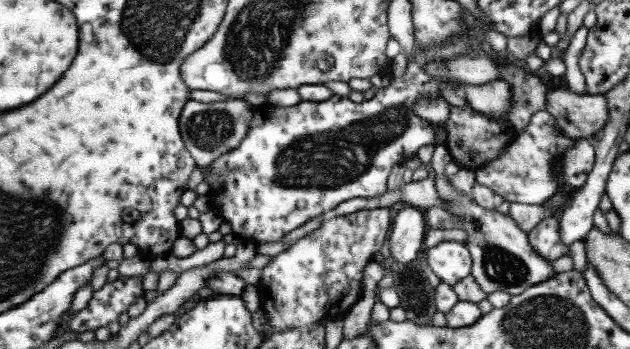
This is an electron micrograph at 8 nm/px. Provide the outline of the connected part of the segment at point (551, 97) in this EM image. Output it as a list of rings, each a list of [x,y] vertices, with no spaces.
[[[567,87],[549,89],[545,95],[545,111],[571,139],[587,139],[607,123],[605,95],[577,95]]]

